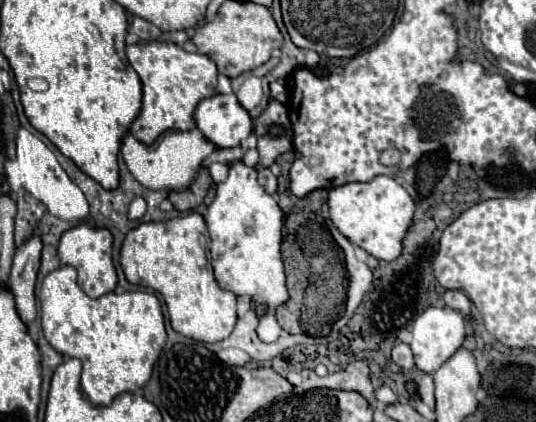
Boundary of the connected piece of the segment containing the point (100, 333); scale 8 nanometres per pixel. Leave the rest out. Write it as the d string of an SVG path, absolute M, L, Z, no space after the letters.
M62 265L46 275L40 291L40 305L42 305L42 329L48 343L62 355L78 357L82 361L82 391L88 395L88 399L94 405L110 405L110 401L118 393L132 393L136 389L142 389L146 381L152 375L154 363L158 359L158 353L166 345L166 329L164 329L164 315L160 301L154 293L144 291L126 291L122 295L118 293L106 293L98 299L88 297L76 283L76 269Z

